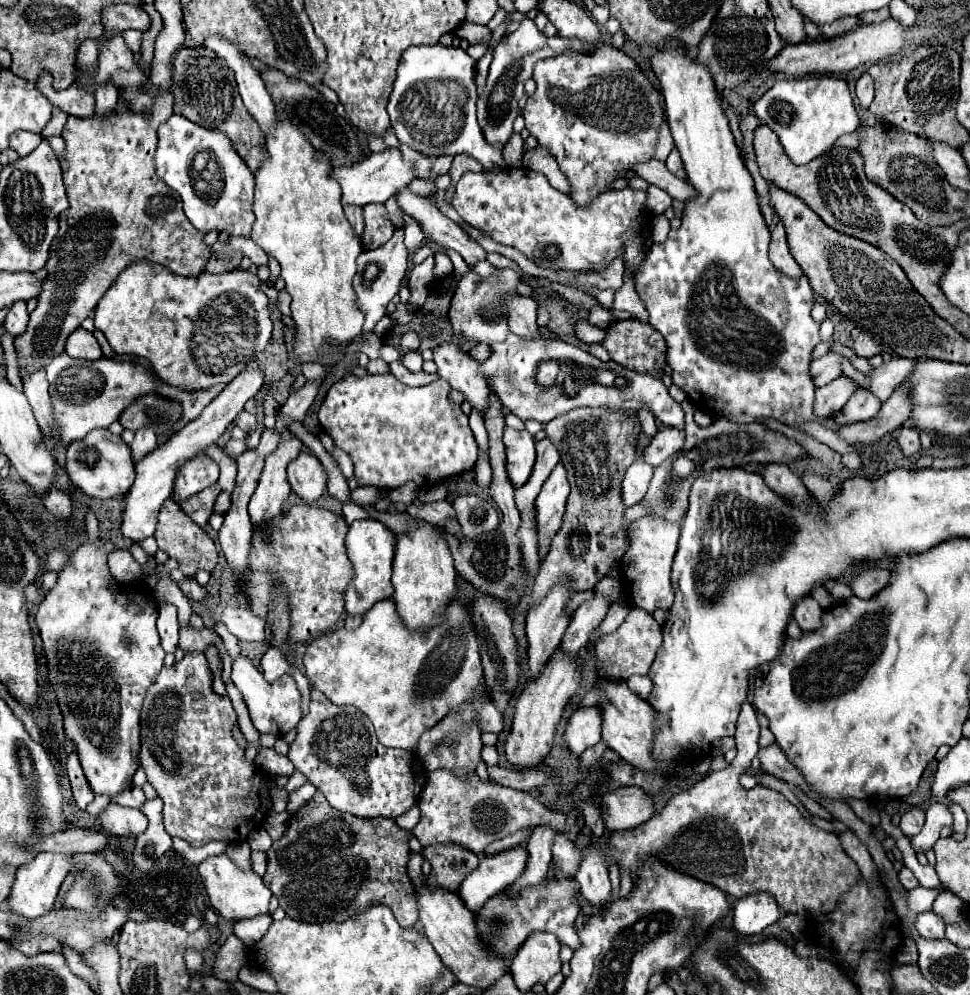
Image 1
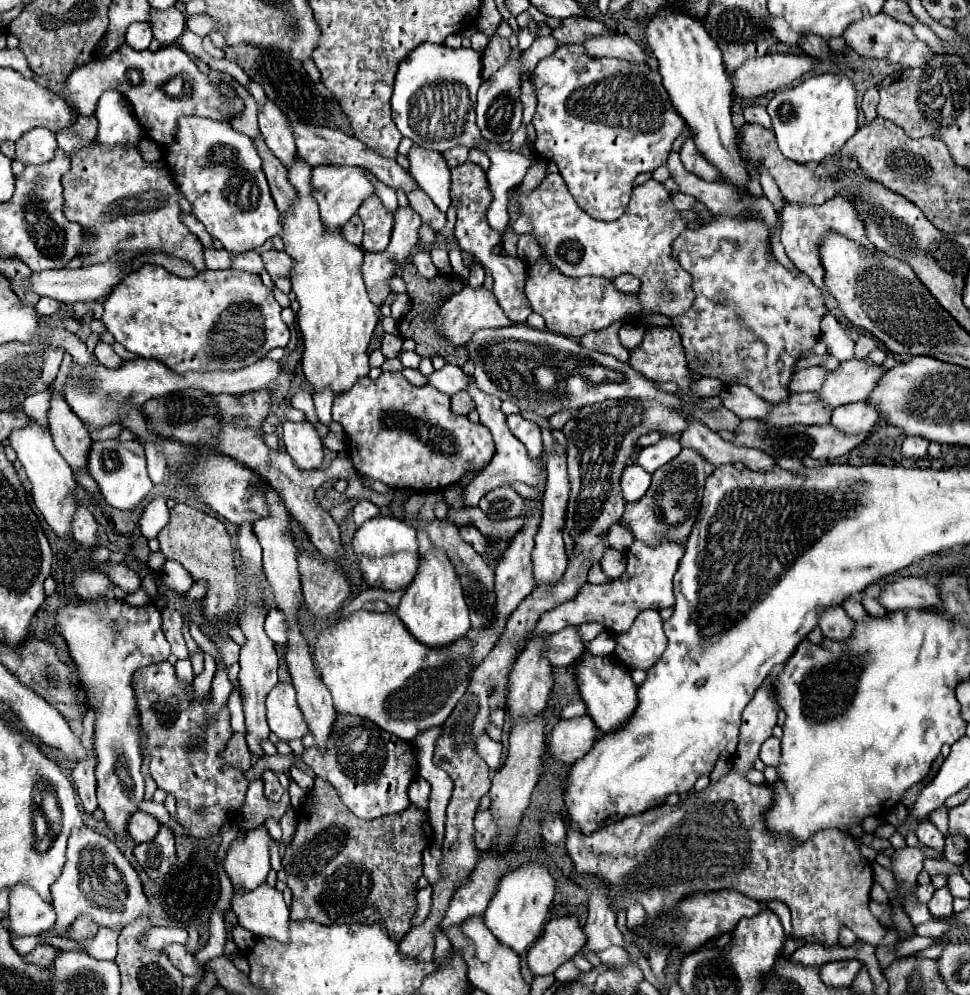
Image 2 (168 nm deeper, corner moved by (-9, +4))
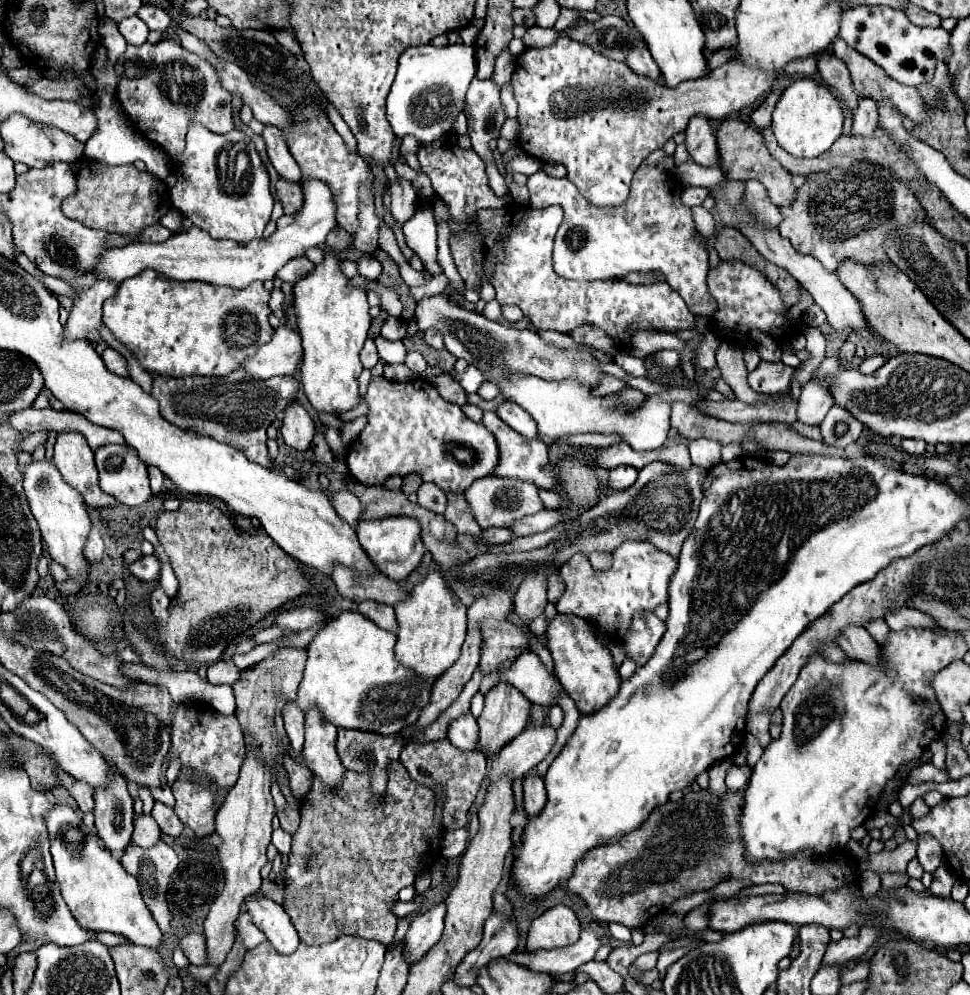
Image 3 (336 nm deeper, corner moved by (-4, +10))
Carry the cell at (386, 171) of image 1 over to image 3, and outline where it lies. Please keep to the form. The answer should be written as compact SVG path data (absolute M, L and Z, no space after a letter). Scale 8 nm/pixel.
M301 180L305 194L303 208L293 216L281 216L277 220L277 230L271 238L255 238L247 244L233 240L215 240L209 234L203 234L199 228L191 228L185 234L175 234L161 244L129 244L123 248L111 248L103 260L95 266L93 274L87 274L77 280L79 286L89 286L99 278L113 280L121 284L125 278L137 276L141 270L155 270L167 278L175 280L199 280L213 286L231 286L245 288L255 280L273 280L277 270L283 268L291 258L303 256L307 248L321 246L327 234L337 226L335 222L335 202L331 200L331 190L319 180Z

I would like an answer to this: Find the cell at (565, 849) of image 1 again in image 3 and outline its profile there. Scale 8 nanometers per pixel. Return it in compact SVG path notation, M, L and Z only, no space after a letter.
M531 768L531 772L527 772L527 776L523 778L523 800L525 800L525 812L529 816L537 816L547 802L543 778L535 772L535 768Z

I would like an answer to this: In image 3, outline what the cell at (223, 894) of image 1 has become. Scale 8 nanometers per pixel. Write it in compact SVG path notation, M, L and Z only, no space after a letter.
M265 896L247 898L247 912L279 954L293 954L297 950L301 938L283 906Z

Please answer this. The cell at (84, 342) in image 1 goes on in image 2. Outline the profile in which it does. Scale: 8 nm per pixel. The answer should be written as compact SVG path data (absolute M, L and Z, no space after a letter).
M98 340L96 348L94 348L94 356L98 358L100 364L104 364L104 366L108 366L108 368L116 368L116 366L120 366L120 362L122 362L122 358L114 352L114 348L112 348L110 344L102 342L102 340Z

